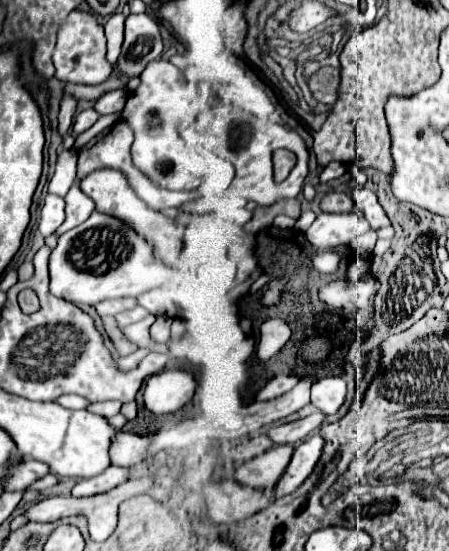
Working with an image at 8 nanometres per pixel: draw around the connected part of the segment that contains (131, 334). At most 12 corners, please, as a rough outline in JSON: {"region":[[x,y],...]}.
{"region":[[155,317],[123,327],[125,339],[139,349],[163,351],[163,345],[149,337]]}

